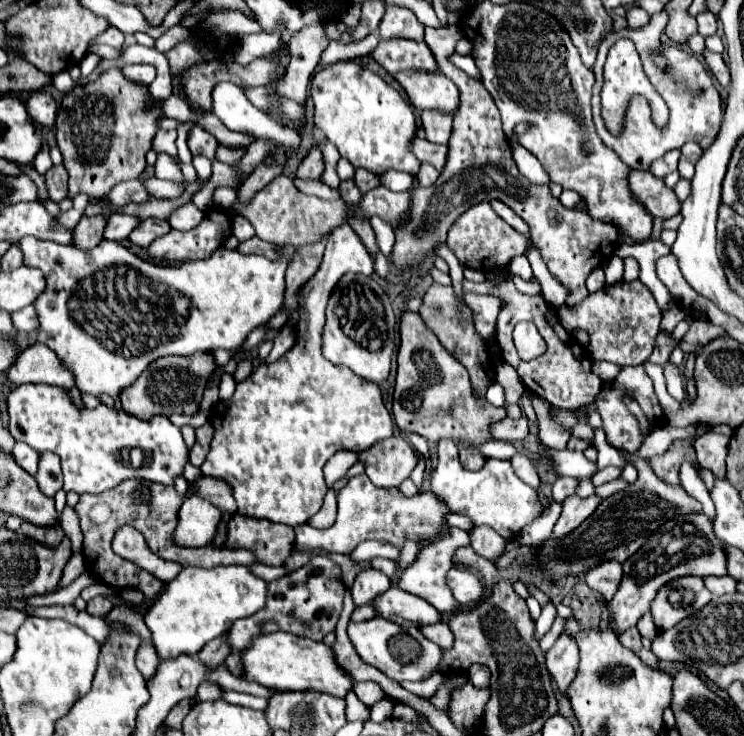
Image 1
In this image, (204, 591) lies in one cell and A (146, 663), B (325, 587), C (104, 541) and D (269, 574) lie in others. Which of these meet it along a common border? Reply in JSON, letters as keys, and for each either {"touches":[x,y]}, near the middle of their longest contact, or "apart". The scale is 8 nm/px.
{"A":{"touches":[156,652]},"B":{"touches":[253,613]},"C":{"touches":[216,566]},"D":{"touches":[255,574]}}

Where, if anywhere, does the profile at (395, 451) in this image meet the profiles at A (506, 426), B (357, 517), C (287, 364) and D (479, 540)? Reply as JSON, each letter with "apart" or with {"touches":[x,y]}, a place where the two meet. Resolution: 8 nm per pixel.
{"A":"apart","B":{"touches":[377,485]},"C":{"touches":[376,442]},"D":"apart"}

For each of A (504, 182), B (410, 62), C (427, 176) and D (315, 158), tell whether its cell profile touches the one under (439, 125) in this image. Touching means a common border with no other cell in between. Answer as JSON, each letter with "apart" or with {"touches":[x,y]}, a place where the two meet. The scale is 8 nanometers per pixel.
{"A":{"touches":[452,129]},"B":"apart","C":"apart","D":"apart"}

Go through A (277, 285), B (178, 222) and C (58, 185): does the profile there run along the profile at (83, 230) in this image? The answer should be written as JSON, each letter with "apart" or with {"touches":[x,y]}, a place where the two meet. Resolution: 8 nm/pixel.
{"A":{"touches":[87,249]},"B":"apart","C":"apart"}

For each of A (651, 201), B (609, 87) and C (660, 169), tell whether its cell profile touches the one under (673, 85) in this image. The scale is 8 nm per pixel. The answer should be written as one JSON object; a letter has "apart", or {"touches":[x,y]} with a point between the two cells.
{"A":{"touches":[640,169]},"B":{"touches":[602,86]},"C":{"touches":[662,156]}}

